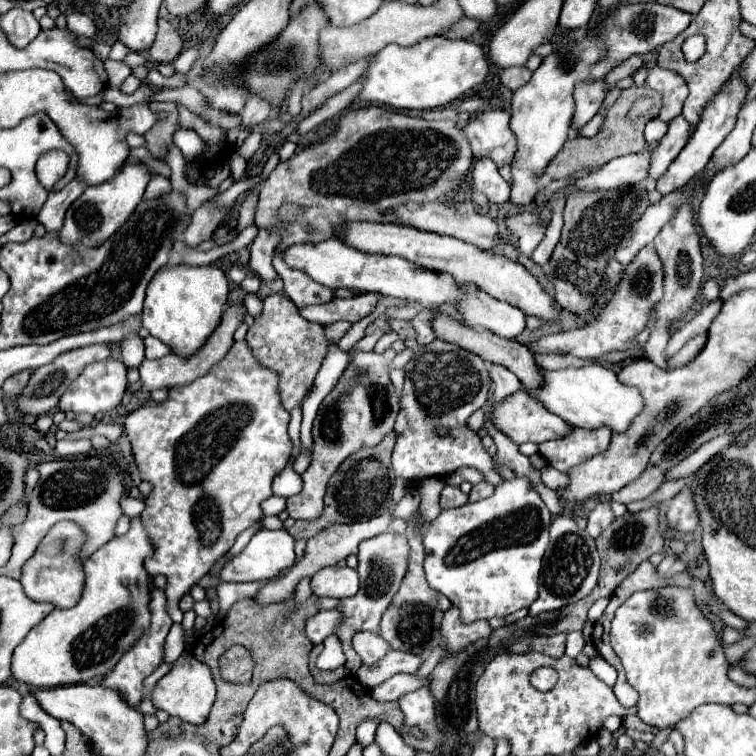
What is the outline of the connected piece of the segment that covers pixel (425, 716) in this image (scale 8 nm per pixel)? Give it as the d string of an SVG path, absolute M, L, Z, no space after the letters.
M422 687L418 691L406 693L398 699L404 715L406 715L406 725L416 725L424 729L426 737L424 739L414 739L414 737L402 737L406 745L412 745L416 749L424 751L434 751L440 747L440 735L436 729L436 703L428 687Z

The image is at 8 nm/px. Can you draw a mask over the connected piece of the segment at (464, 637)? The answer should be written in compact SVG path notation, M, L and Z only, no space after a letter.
M450 607L444 613L444 619L442 619L442 637L446 639L450 653L462 651L468 643L478 641L482 637L488 637L490 633L492 633L492 629L490 629L490 625L486 621L462 623L460 611L456 607Z

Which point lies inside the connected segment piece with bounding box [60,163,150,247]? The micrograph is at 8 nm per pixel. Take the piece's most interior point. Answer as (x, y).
(101, 210)

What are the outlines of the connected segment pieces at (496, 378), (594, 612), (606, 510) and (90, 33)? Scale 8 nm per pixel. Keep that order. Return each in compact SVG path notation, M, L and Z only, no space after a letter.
M492 365L490 377L494 381L494 399L496 401L504 401L504 397L510 397L512 393L516 393L522 387L520 379L502 365Z
M600 599L600 601L596 601L592 607L590 607L590 611L588 611L588 621L598 621L600 617L602 617L602 613L604 613L604 609L606 609L606 605L610 603L610 599Z
M598 501L588 515L588 533L600 535L612 521L614 521L614 515L610 511L610 505L606 501Z
M70 13L68 15L68 29L72 33L76 33L78 37L88 37L88 39L94 39L98 33L96 23L84 13Z

